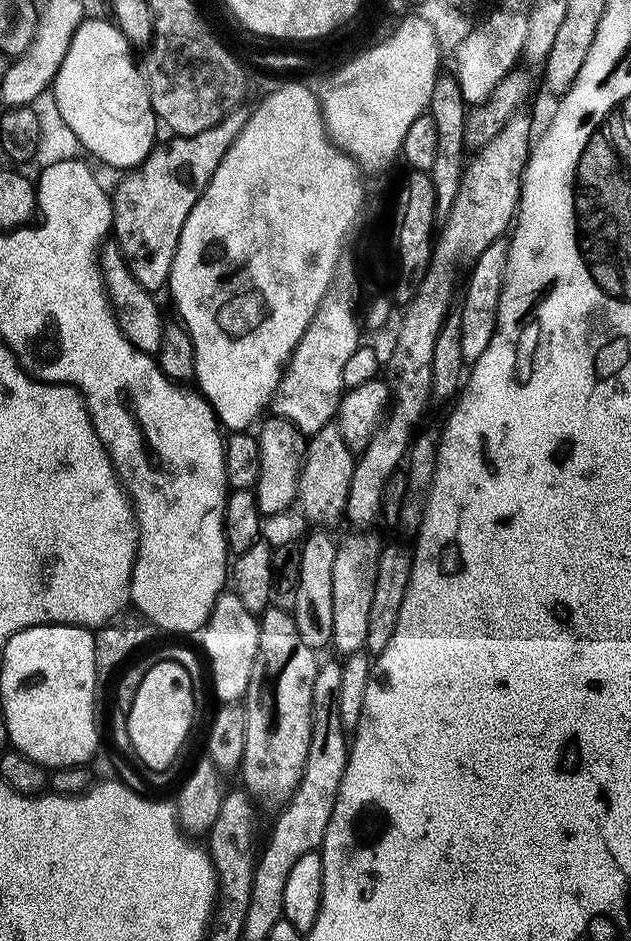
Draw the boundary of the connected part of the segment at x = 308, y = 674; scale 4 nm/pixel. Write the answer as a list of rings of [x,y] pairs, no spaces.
[[[269,606],[259,613],[258,619],[258,658],[243,701],[246,750],[242,754],[238,776],[244,779],[243,787],[261,809],[279,810],[295,794],[310,754],[312,699],[318,659],[314,649],[302,642],[296,619],[287,607]]]

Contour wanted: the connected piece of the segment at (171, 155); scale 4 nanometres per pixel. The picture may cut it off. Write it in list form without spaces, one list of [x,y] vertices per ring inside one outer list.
[[[237,106],[227,112],[210,130],[202,130],[202,134],[193,136],[172,136],[168,141],[157,143],[152,153],[138,165],[137,168],[125,171],[116,189],[111,189],[110,199],[112,201],[112,232],[115,243],[120,245],[120,253],[125,262],[130,266],[134,278],[138,278],[140,285],[153,294],[159,293],[167,285],[170,266],[174,262],[176,247],[182,234],[182,226],[194,210],[194,202],[200,197],[204,187],[210,182],[214,170],[222,162],[226,150],[238,138],[238,134],[246,126],[250,112],[244,106]]]

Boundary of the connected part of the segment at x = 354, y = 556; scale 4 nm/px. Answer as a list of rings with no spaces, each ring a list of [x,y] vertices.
[[[356,534],[342,539],[336,546],[334,558],[334,626],[331,647],[341,652],[341,657],[355,656],[366,642],[366,622],[370,618],[370,602],[374,598],[376,567],[380,558],[382,540],[368,534]]]

